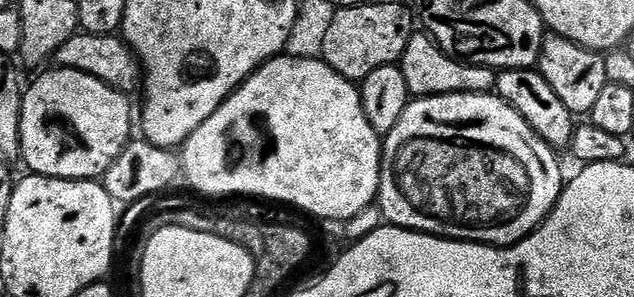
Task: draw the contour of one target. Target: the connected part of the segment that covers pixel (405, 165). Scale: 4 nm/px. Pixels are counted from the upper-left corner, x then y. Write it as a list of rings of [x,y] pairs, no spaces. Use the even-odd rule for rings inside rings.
[[[454,93],[453,95],[426,95],[416,97],[409,102],[407,109],[402,113],[398,125],[389,131],[382,139],[380,152],[380,193],[378,208],[384,214],[385,224],[402,227],[405,231],[419,231],[426,235],[434,235],[442,239],[455,239],[461,243],[482,243],[494,247],[511,247],[514,243],[532,234],[549,215],[553,207],[560,200],[560,195],[566,186],[566,175],[560,172],[560,163],[556,160],[557,152],[530,125],[520,114],[509,105],[505,99],[495,93]]]

